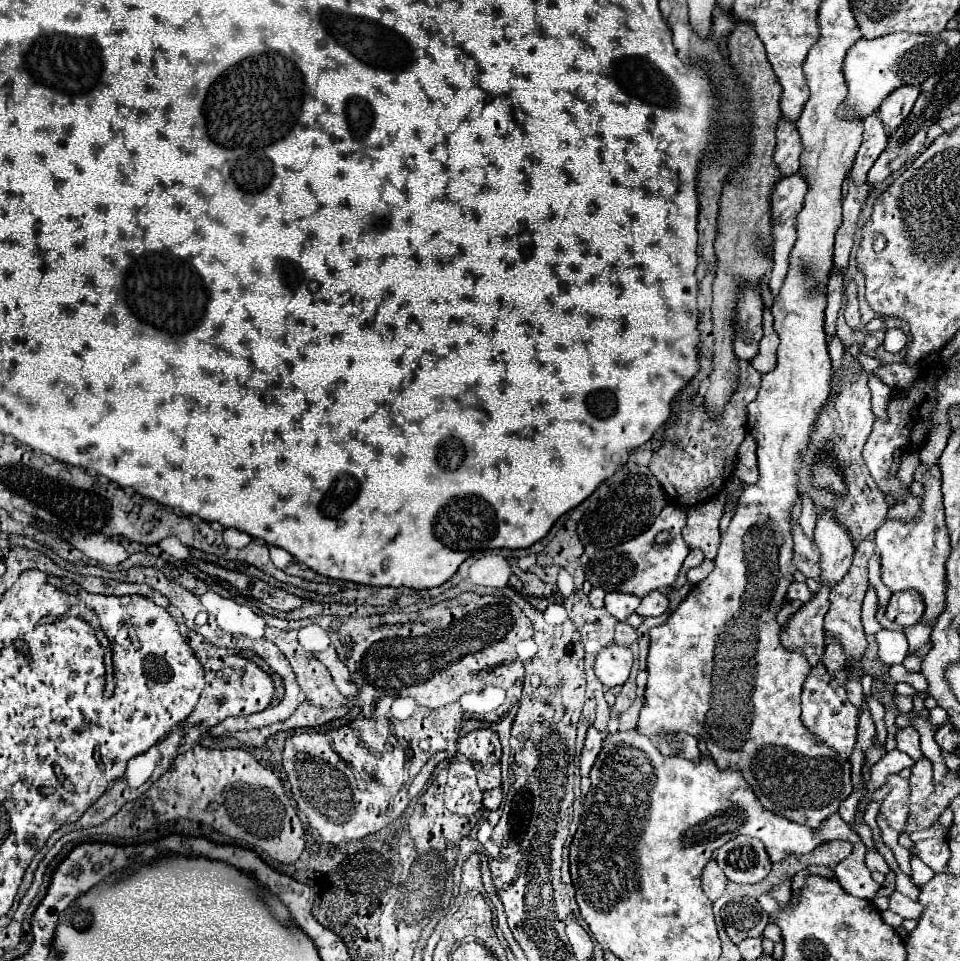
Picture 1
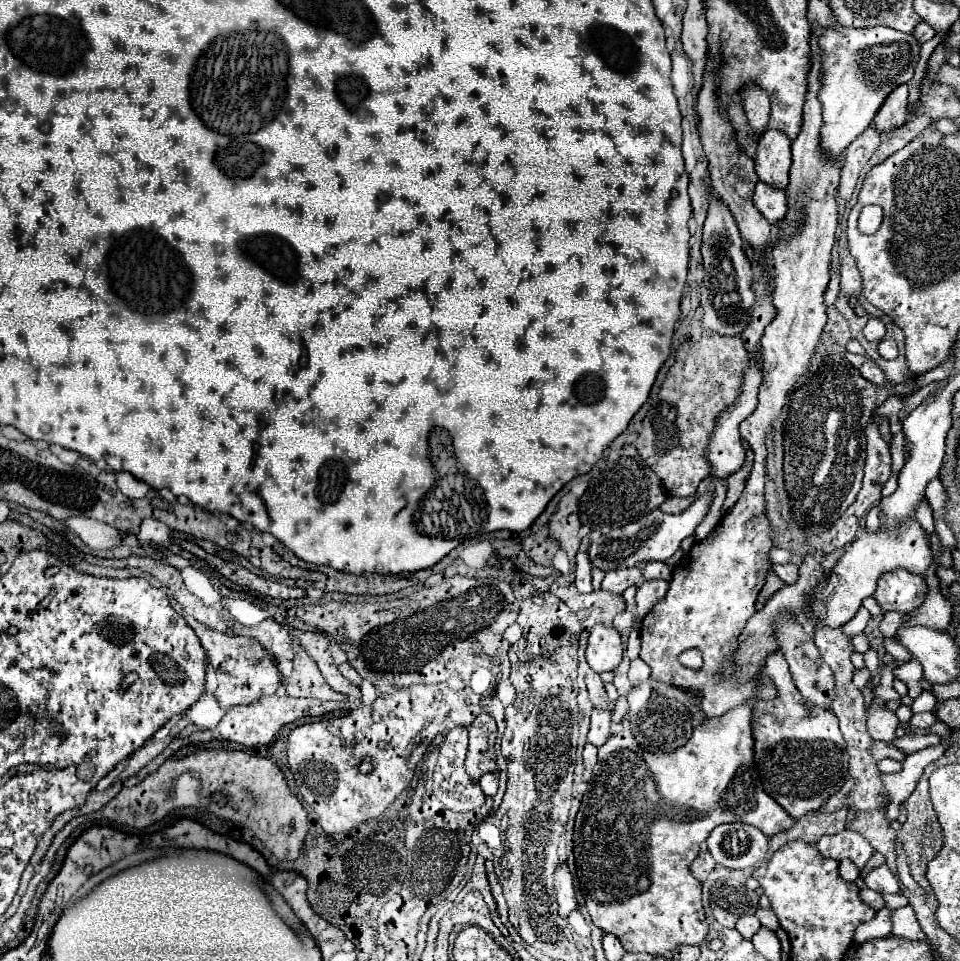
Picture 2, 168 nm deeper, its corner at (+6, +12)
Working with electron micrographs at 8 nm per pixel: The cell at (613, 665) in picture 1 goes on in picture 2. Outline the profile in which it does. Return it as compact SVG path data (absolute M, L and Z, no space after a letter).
M595 625L587 643L587 663L593 671L615 671L623 659L621 635L613 627Z

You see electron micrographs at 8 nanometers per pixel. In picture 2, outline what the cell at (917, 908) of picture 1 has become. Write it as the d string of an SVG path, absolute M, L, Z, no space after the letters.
M887 865L875 867L873 871L865 873L863 881L867 887L871 887L879 893L899 893L899 881L893 877L893 873L889 871Z

